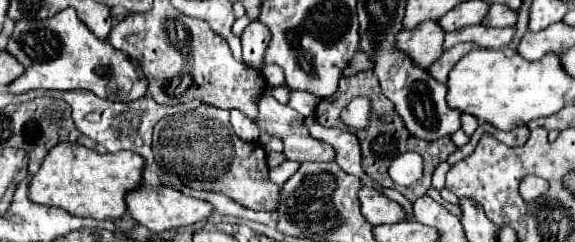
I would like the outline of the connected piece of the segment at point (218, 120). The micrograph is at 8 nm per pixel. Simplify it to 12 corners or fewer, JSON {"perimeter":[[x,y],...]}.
{"perimeter":[[202,103],[158,121],[160,169],[192,189],[274,211],[260,143]]}

